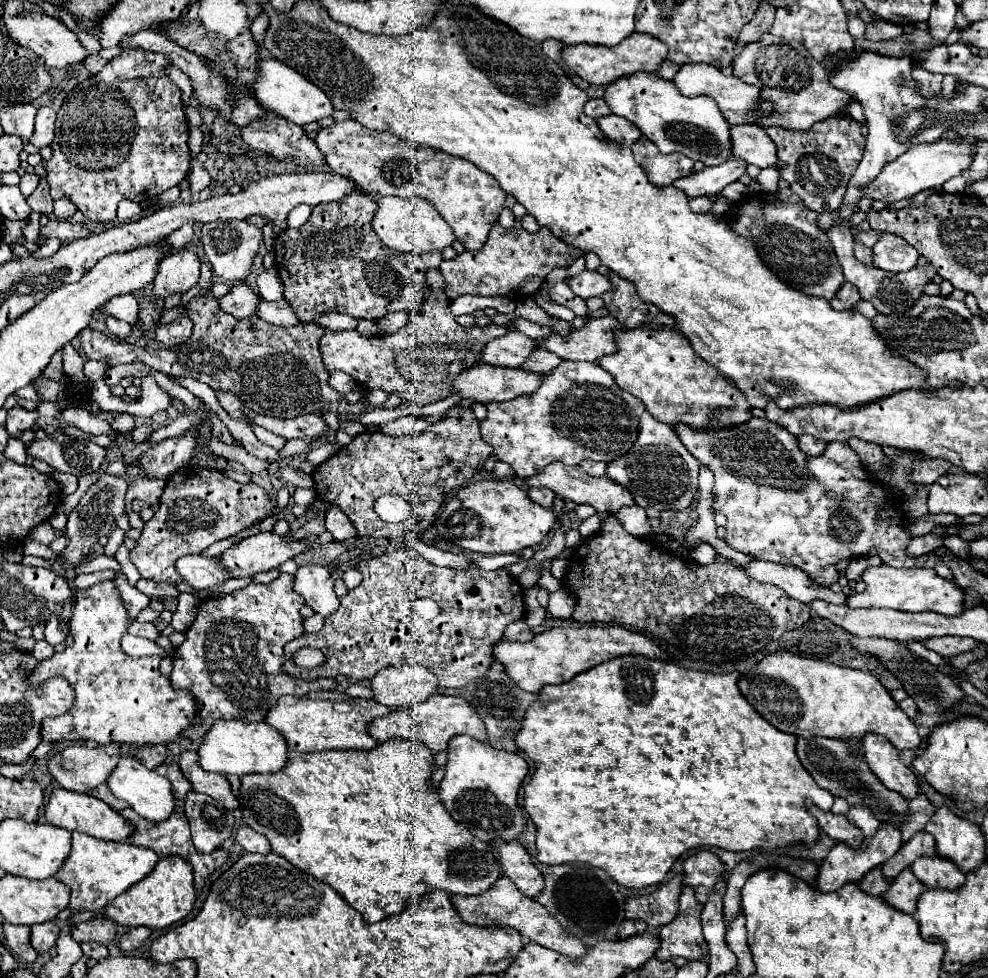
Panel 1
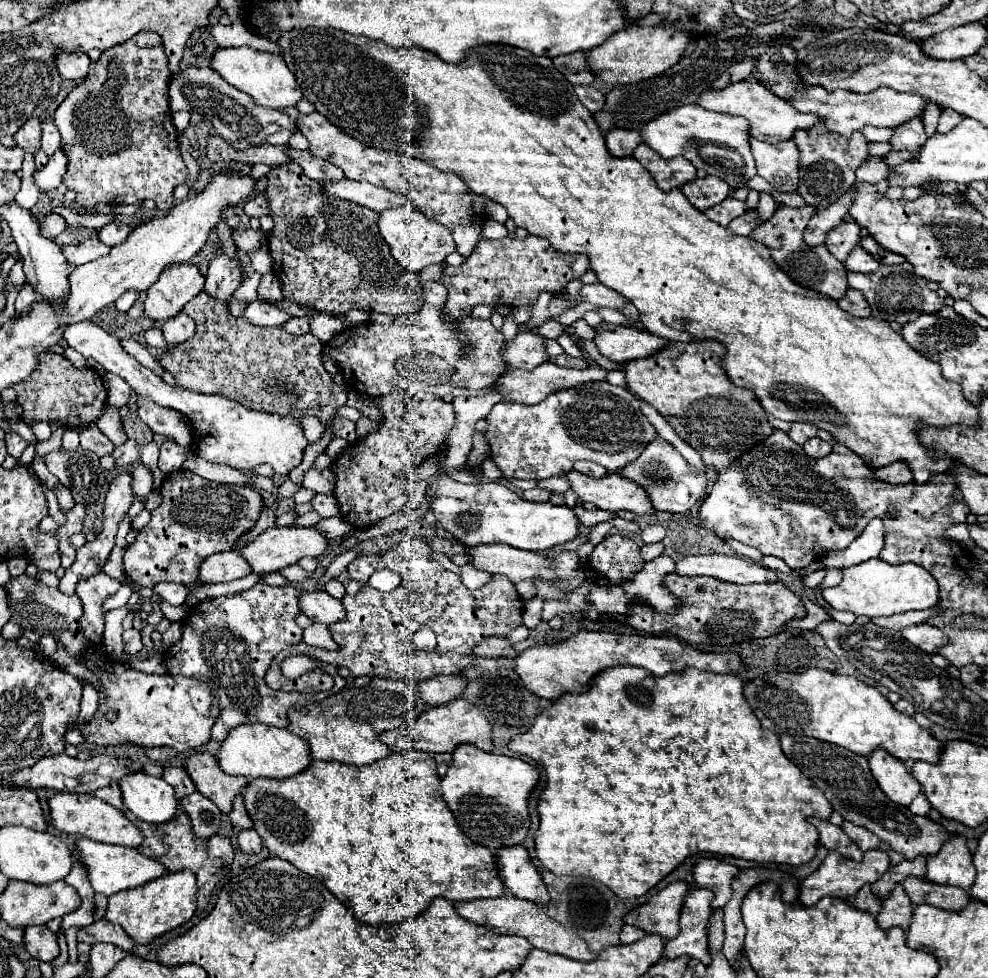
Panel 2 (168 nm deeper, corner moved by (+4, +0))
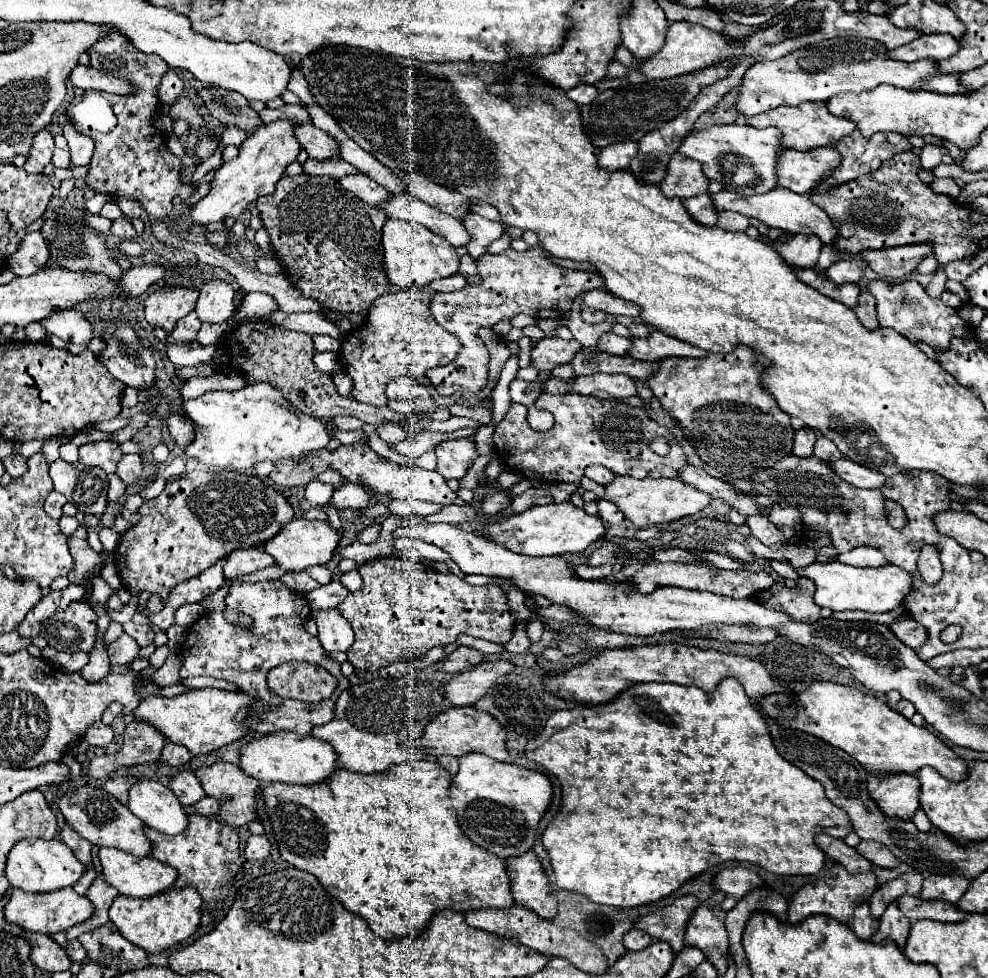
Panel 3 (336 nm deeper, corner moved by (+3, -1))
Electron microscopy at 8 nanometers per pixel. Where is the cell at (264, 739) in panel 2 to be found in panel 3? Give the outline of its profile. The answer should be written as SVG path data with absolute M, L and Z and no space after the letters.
M274 732L264 738L252 740L242 748L240 768L260 782L284 784L318 784L326 782L336 772L338 754L334 748L314 736L300 736L294 732Z

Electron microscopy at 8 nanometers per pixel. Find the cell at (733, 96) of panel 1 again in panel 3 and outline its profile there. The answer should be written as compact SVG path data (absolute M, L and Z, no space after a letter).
M804 102L800 106L780 106L778 110L762 112L758 116L750 116L750 118L740 116L738 124L748 124L748 126L754 126L754 128L776 126L784 134L782 142L786 142L786 148L794 148L794 150L802 150L802 152L832 146L856 128L856 124L850 122L848 118L838 118L838 116L830 114L828 108L826 108L826 102Z

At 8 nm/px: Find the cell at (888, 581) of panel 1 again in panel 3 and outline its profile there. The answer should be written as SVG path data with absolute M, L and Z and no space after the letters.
M840 560L830 562L814 562L804 568L796 568L796 572L814 582L814 602L820 608L830 610L864 610L864 612L890 612L892 608L904 604L906 594L910 592L912 578L902 568L882 566L882 568L856 568L844 564Z

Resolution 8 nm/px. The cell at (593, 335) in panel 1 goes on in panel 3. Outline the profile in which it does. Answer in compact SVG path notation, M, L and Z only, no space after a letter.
M652 330L648 338L632 338L632 342L634 342L634 348L630 350L630 356L636 360L650 360L650 362L656 360L658 362L662 358L672 358L672 356L702 358L708 354L706 350L690 346L672 336L666 336L660 330Z

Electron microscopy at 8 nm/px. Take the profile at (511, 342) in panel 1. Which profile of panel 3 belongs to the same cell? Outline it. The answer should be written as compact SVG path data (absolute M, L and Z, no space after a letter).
M542 338L532 346L532 366L538 370L554 370L560 364L570 364L574 354L584 346L578 340L560 340L560 338Z

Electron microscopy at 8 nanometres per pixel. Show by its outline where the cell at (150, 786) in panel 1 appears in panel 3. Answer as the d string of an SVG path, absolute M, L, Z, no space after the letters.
M140 780L130 790L128 808L132 814L136 814L140 820L146 822L146 826L162 832L162 834L180 834L188 826L188 814L182 810L182 804L178 802L176 794L164 786L158 780Z

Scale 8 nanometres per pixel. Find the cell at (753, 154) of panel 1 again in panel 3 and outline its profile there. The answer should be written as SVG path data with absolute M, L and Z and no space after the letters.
M788 148L782 152L782 158L778 158L778 184L796 194L808 194L824 178L828 178L840 162L842 156L836 148L810 152Z

